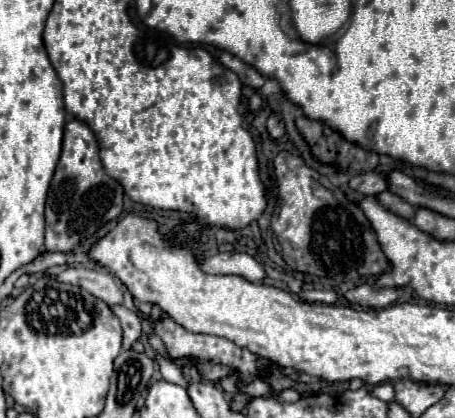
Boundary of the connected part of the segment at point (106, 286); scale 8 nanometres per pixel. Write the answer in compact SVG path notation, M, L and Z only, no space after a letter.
M67 267L57 275L57 281L69 283L89 291L93 297L105 301L107 305L119 305L123 301L123 291L115 277L105 271L87 269L87 267Z

